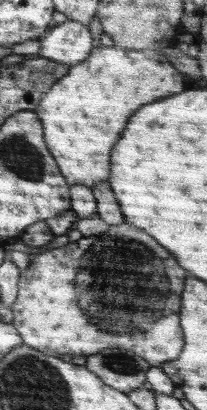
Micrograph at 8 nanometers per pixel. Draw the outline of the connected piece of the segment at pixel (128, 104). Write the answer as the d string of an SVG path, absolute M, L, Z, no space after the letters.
M98 47L92 51L90 57L84 62L71 66L71 73L66 75L50 92L44 96L42 105L35 109L43 120L47 142L55 155L63 174L67 176L68 183L84 184L91 188L102 181L110 179L110 167L112 167L112 151L114 145L120 141L122 133L126 131L128 121L132 119L140 107L154 103L160 97L182 93L184 91L184 77L178 73L178 69L162 55L160 49L148 49L148 51L130 51L124 47Z

